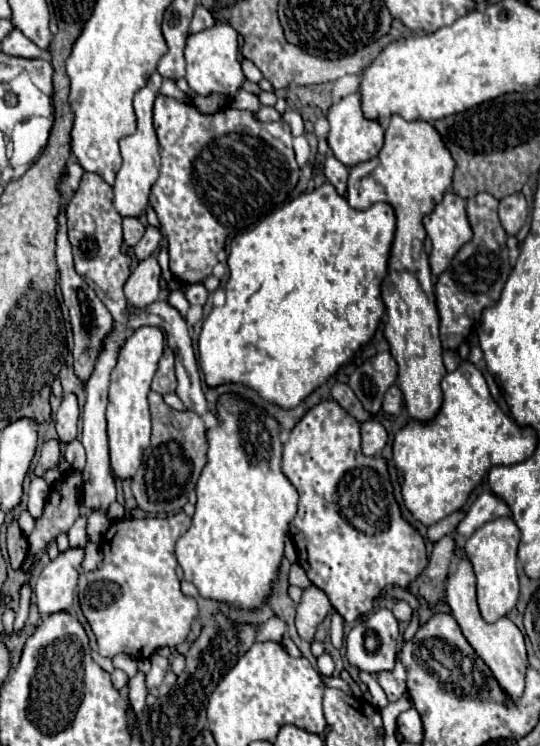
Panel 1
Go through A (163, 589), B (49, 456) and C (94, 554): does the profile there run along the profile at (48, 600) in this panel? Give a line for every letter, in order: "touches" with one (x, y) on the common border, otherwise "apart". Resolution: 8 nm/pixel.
A: touches (77, 583)
B: apart
C: touches (83, 559)

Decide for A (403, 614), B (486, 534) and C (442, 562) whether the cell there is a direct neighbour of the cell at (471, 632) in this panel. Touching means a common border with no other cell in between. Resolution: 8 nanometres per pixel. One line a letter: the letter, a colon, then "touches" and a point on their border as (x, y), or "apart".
A: apart
B: touches (476, 589)
C: touches (448, 572)

